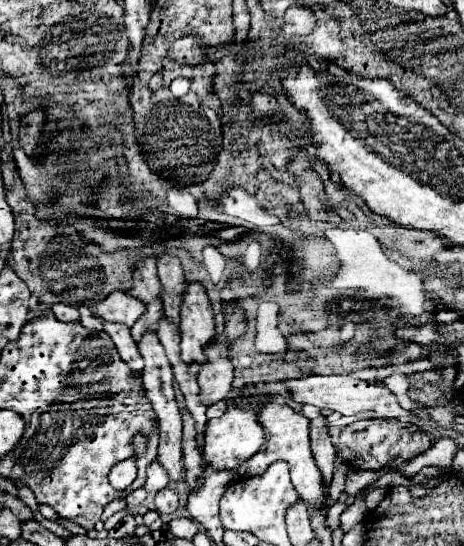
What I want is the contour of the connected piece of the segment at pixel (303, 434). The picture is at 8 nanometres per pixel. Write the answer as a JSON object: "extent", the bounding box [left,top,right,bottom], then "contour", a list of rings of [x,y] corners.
{"extent":[235,404,325,508],"contour":[[[265,404],[263,412],[259,412],[259,422],[265,426],[265,434],[267,440],[261,446],[261,450],[257,454],[253,454],[247,462],[243,462],[235,472],[239,476],[255,476],[255,474],[263,474],[263,470],[267,470],[269,466],[269,458],[283,458],[289,464],[291,470],[291,482],[299,494],[299,498],[309,506],[309,508],[323,508],[325,502],[325,492],[323,492],[323,474],[319,472],[319,468],[315,466],[315,458],[311,454],[311,446],[309,446],[309,420],[297,412],[293,412],[293,408],[289,406],[281,406],[281,404]]]}

